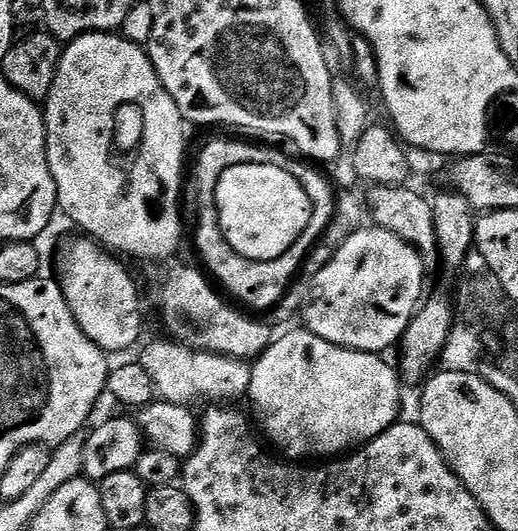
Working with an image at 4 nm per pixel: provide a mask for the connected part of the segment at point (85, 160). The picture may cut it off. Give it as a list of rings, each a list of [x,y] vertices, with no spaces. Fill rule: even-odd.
[[[87,32],[70,41],[63,48],[63,57],[59,60],[57,74],[53,78],[53,90],[49,90],[47,95],[43,121],[47,127],[47,165],[57,186],[57,208],[79,227],[76,229],[80,233],[86,234],[108,250],[120,248],[124,257],[136,256],[139,260],[163,260],[178,250],[183,240],[183,220],[179,217],[179,187],[183,184],[183,151],[187,148],[187,140],[183,137],[185,121],[181,110],[177,110],[177,102],[173,102],[169,90],[165,90],[153,62],[140,45],[115,32]]]

